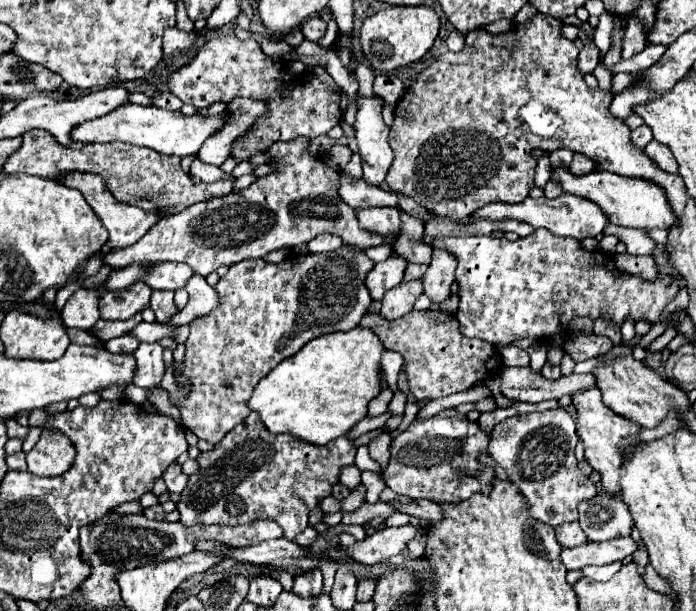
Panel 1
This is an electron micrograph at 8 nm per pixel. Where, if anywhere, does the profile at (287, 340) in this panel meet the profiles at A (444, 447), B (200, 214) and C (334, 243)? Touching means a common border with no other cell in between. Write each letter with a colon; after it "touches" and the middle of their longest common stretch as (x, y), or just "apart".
A: apart
B: touches (246, 259)
C: touches (326, 251)

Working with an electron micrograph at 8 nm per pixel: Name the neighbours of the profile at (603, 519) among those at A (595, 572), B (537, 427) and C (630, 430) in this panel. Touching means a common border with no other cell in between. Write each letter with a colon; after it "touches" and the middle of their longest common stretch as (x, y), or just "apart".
A: apart
B: touches (584, 501)
C: touches (610, 493)

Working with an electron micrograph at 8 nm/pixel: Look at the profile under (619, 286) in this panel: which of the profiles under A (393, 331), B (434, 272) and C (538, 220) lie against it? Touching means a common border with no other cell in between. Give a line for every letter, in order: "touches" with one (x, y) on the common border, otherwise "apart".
A: touches (471, 337)
B: touches (452, 254)
C: touches (557, 235)

